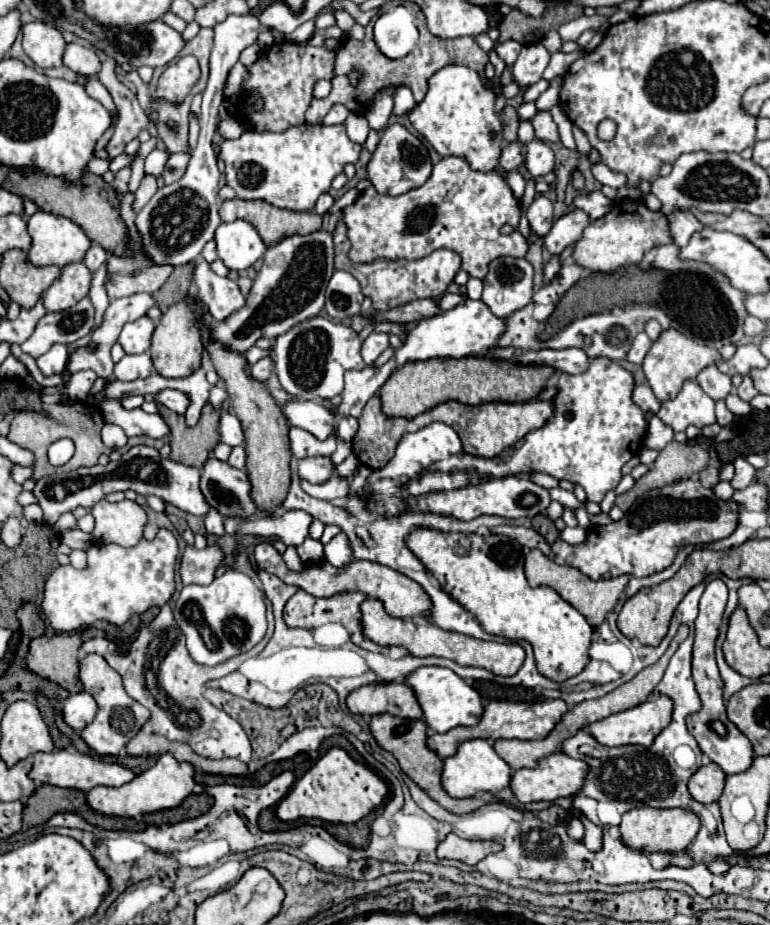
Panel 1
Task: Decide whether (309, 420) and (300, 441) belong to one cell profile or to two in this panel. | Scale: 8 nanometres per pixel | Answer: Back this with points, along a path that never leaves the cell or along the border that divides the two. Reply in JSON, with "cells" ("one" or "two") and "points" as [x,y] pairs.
{"cells":"two","points":[[290,426],[304,429],[315,435],[317,439],[325,440],[329,435],[334,435]]}

